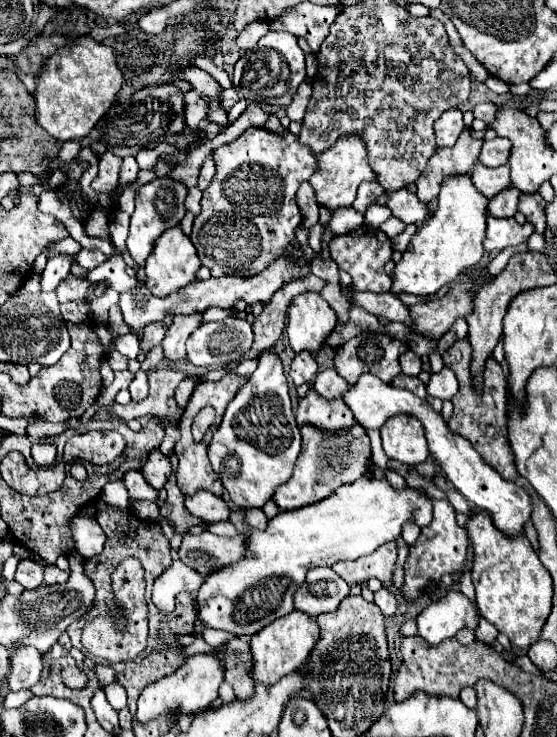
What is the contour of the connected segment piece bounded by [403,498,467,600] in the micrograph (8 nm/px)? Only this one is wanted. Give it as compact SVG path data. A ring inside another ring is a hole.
M431 500L435 518L428 526L421 529L421 535L410 546L409 555L405 564L405 586L403 594L405 598L415 600L419 592L423 592L429 584L429 580L439 582L443 574L461 572L465 568L465 550L467 550L467 530L459 528L455 522L455 508L449 500Z

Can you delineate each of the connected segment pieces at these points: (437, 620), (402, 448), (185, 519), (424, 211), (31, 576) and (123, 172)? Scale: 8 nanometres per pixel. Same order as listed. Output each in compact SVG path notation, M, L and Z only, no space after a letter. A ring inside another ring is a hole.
M455 588L447 590L447 594L441 600L431 602L417 616L419 636L423 636L431 644L455 636L463 628L475 632L477 622L477 606Z
M393 416L381 428L383 450L389 458L409 466L417 466L427 460L429 448L425 440L425 428L415 416Z
M169 480L167 486L165 486L165 490L167 490L167 500L165 500L165 510L161 512L161 516L173 522L173 530L175 530L175 534L183 536L189 528L193 528L193 526L201 526L201 524L203 524L201 520L193 518L193 516L189 514L189 510L183 506L185 496L183 496L183 492L177 488L175 480ZM171 498L173 498L173 504L169 504ZM171 510L173 510L173 514L171 514Z
M405 188L397 192L387 192L387 206L405 224L423 222L429 216L429 204L421 202L415 194L407 192Z
M21 560L15 572L15 580L25 588L37 588L43 582L43 566L35 560Z
M134 156L124 157L120 168L119 183L125 184L125 182L134 181L137 178L139 170L140 168L134 159Z

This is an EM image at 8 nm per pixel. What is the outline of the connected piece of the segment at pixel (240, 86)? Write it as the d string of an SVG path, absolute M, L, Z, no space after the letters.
M269 32L257 42L257 48L243 52L235 64L233 86L245 100L267 102L273 106L287 108L297 92L297 86L305 80L305 56L297 46L297 38L289 32Z

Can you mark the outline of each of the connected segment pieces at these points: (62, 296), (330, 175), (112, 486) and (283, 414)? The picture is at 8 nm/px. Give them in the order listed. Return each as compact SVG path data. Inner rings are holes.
M67 276L57 288L57 298L59 302L69 302L69 300L85 300L85 290L89 288L89 282L85 278L77 276Z
M359 134L339 136L337 142L319 156L317 172L309 178L309 182L315 188L317 202L321 206L331 208L331 210L337 210L339 206L351 206L355 200L359 184L365 180L377 180L377 172L373 172L373 168L369 166L367 146Z
M121 480L117 482L107 482L103 486L103 498L101 498L105 504L117 508L117 510L127 510L129 508L129 498L127 498L127 490L123 486Z
M267 352L259 358L257 370L237 392L225 410L223 422L213 432L213 440L209 442L209 460L233 504L239 508L263 508L273 492L291 478L299 450L301 434L291 412L287 378L283 374L281 360ZM227 456L235 456L239 460L239 470L225 470Z

